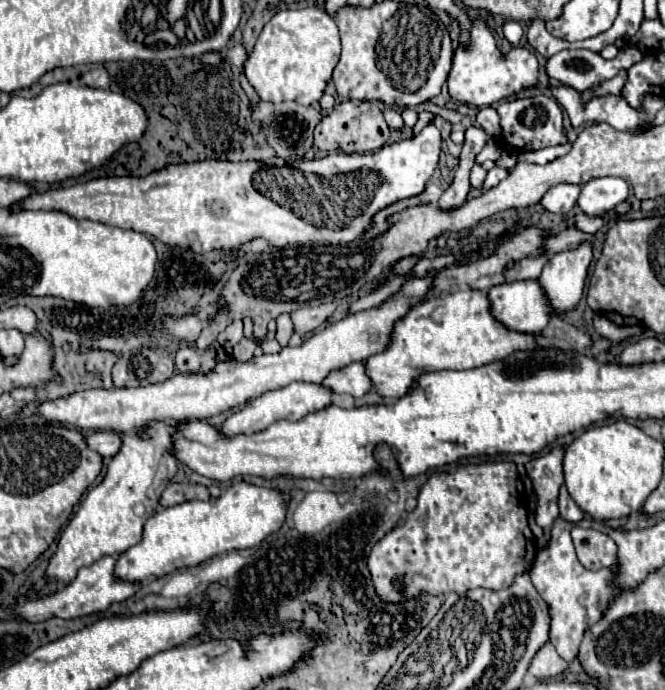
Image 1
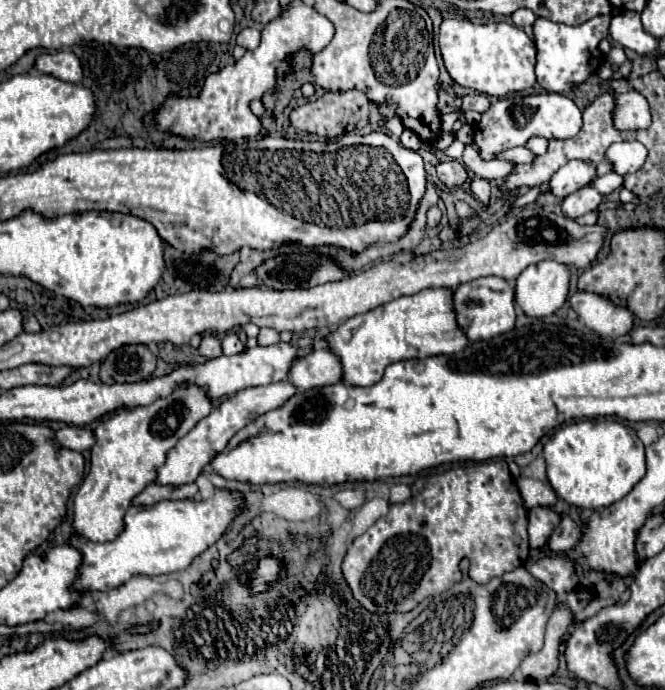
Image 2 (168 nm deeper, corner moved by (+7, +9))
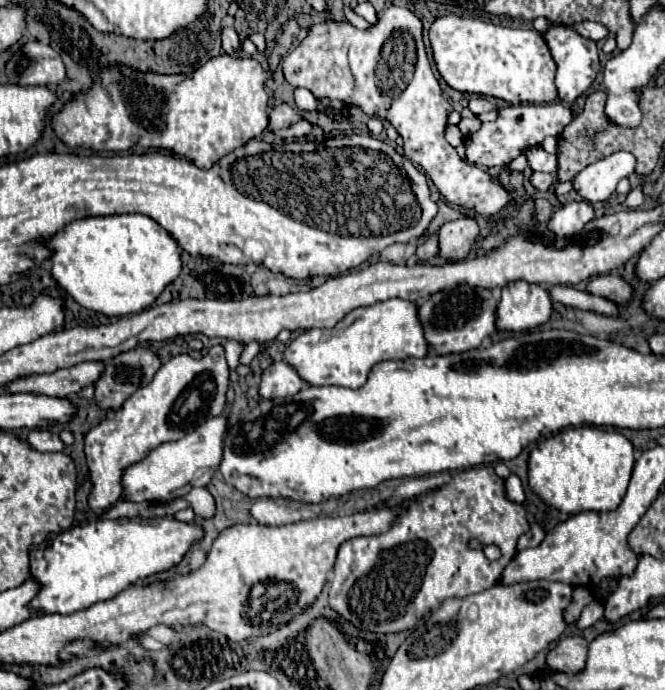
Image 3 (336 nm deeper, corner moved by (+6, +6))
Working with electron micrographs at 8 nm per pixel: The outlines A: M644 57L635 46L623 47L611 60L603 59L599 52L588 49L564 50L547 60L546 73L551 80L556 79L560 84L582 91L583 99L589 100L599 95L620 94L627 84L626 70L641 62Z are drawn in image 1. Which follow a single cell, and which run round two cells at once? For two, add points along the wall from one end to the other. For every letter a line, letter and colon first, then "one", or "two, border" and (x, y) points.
A: two, border (626, 69), (621, 68), (611, 78), (603, 80), (582, 92)

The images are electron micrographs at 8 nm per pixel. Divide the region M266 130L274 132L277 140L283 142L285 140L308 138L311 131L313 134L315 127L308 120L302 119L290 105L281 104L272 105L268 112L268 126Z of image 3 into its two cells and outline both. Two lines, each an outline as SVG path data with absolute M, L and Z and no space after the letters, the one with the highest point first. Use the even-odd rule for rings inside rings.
M272 105L268 112L267 131L275 132L281 129L292 127L298 123L302 117L290 105Z
M301 119L298 123L294 124L290 128L281 129L274 132L274 135L276 136L277 140L279 141L291 141L293 139L299 139L299 138L308 138L310 135L309 133L312 131L312 134L315 130L315 127L311 122L308 122L308 120Z

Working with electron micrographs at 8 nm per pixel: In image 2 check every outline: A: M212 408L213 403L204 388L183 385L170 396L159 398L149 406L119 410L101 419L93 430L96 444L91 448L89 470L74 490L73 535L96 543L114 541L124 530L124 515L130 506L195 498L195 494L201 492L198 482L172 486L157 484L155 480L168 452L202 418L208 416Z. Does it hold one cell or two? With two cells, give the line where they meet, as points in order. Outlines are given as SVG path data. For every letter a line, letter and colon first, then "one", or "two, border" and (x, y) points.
A: two, border (154, 481), (150, 482), (133, 499), (133, 504)

